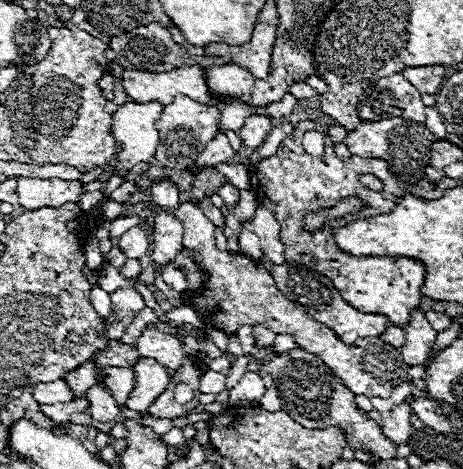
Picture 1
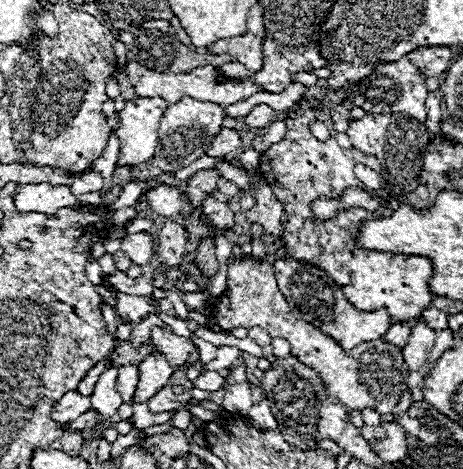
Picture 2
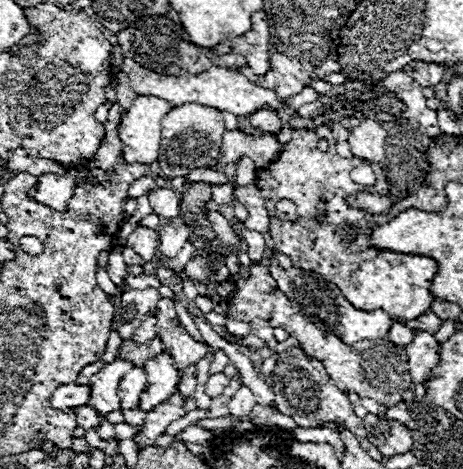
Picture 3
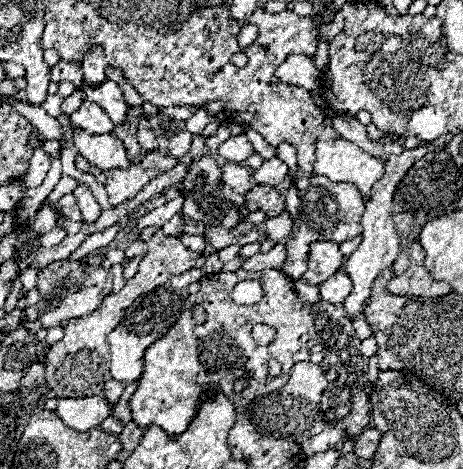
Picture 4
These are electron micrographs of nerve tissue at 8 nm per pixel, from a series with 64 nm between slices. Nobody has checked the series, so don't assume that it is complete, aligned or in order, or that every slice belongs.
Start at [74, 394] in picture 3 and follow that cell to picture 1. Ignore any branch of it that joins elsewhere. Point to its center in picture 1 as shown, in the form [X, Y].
[48, 393]

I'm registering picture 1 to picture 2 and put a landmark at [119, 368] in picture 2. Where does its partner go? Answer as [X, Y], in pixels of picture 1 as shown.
[116, 367]

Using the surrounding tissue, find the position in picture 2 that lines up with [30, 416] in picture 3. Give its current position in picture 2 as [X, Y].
[41, 433]

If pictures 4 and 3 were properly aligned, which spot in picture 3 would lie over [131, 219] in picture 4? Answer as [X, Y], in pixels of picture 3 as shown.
[229, 336]

